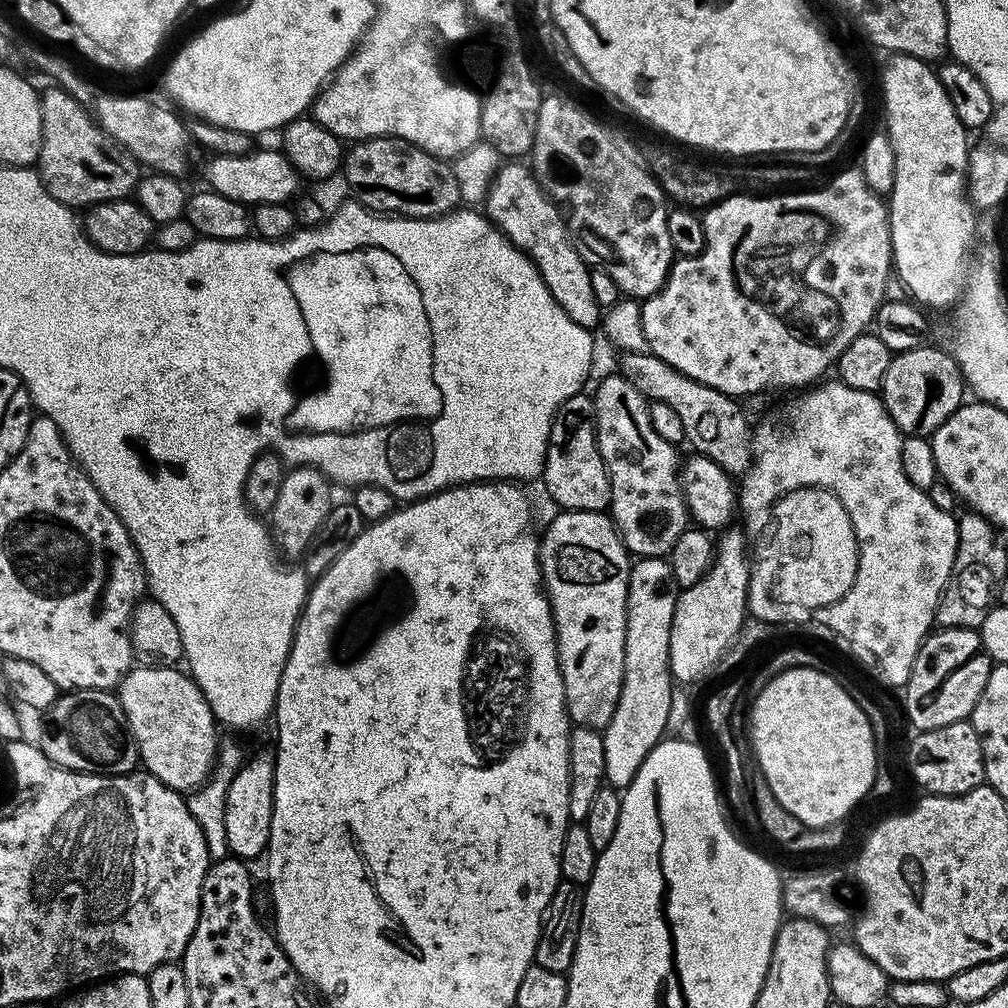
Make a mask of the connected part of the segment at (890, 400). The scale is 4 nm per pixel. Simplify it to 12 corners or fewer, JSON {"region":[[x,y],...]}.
{"region":[[949,351],[897,353],[880,398],[904,436],[927,436],[966,396]]}

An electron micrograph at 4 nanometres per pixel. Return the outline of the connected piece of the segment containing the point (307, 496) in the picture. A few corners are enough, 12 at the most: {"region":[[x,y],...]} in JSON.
{"region":[[315,465],[285,473],[270,513],[285,557],[301,557],[332,509]]}

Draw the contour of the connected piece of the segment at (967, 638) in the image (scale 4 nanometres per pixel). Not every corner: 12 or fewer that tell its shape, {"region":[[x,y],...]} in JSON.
{"region":[[973,628],[925,637],[904,687],[915,731],[969,719],[994,661]]}

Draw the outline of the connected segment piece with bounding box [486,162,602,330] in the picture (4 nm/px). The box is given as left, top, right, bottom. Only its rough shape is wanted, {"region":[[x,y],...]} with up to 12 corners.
{"region":[[524,162],[500,166],[488,219],[527,252],[558,306],[602,309],[557,201]]}

